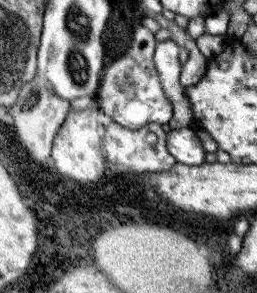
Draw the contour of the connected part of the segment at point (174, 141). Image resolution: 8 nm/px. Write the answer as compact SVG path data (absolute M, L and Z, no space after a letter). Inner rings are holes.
M181 127L166 131L167 151L175 158L176 163L185 165L203 165L207 154L195 135L194 127Z

